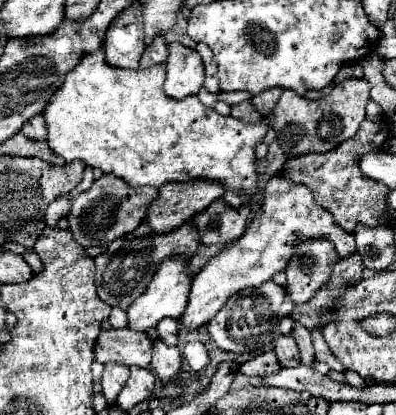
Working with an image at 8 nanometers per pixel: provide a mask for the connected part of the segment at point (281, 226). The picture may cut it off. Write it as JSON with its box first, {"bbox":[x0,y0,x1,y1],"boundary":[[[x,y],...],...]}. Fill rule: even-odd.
{"bbox":[182,177,356,329],"boundary":[[[272,177],[264,189],[264,201],[252,219],[250,227],[244,231],[240,239],[234,243],[228,243],[216,257],[212,257],[202,271],[194,277],[188,307],[182,315],[182,321],[196,329],[210,321],[222,305],[238,293],[244,287],[258,287],[264,281],[272,279],[276,273],[284,271],[292,257],[292,247],[308,237],[326,237],[334,243],[340,257],[348,257],[350,253],[356,253],[354,235],[342,231],[338,225],[334,225],[334,219],[326,209],[318,207],[310,189],[304,185],[290,183],[286,177]]]}

